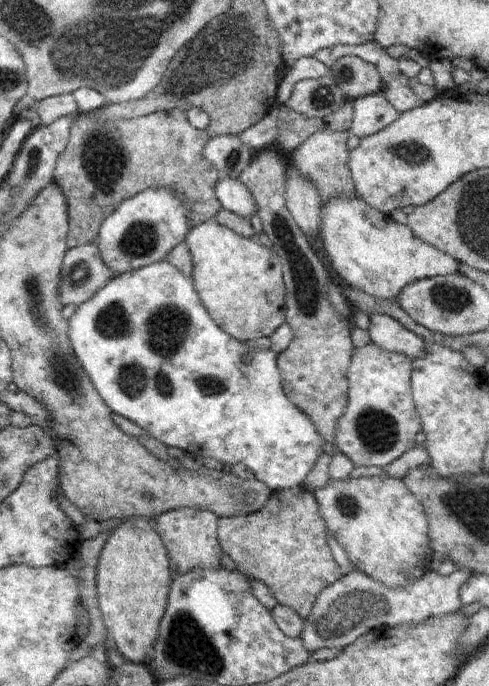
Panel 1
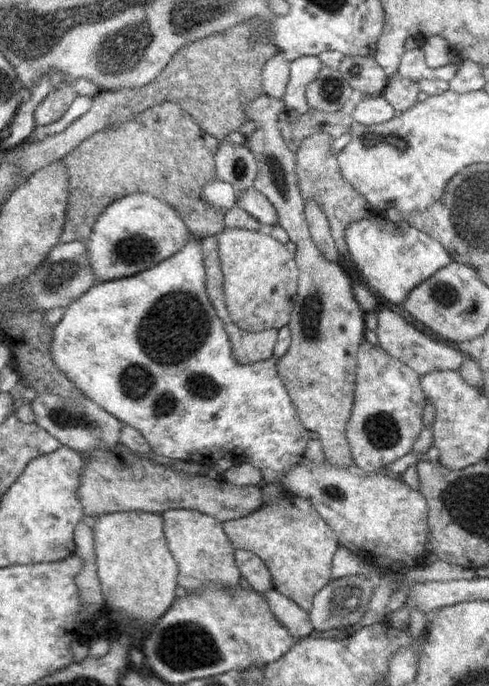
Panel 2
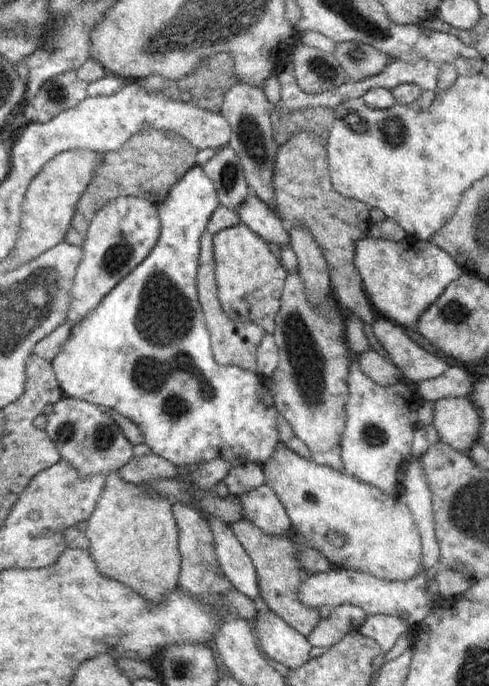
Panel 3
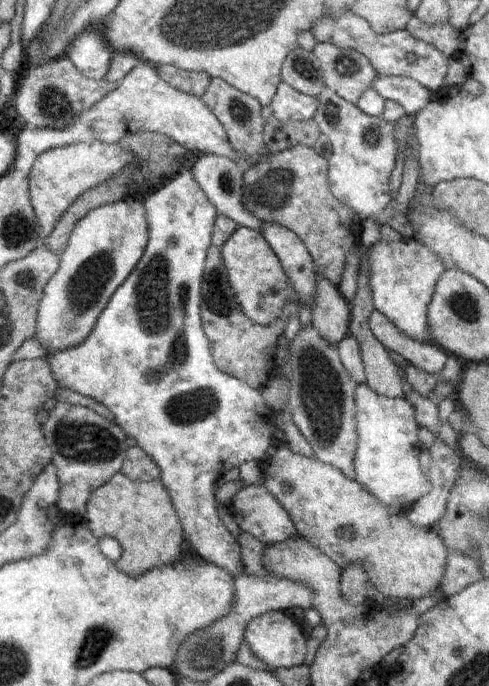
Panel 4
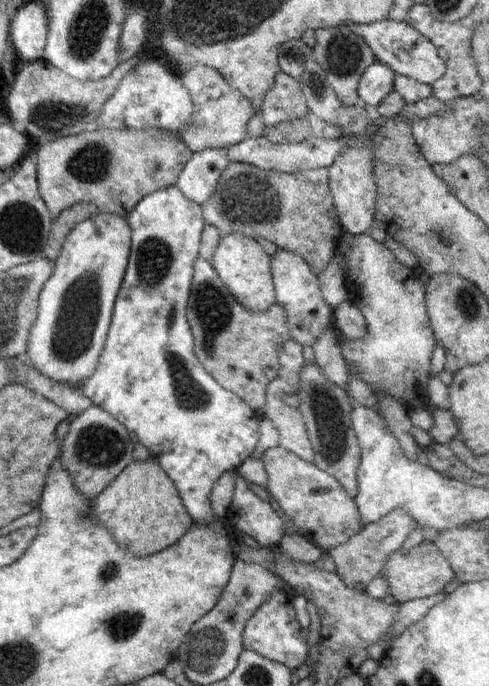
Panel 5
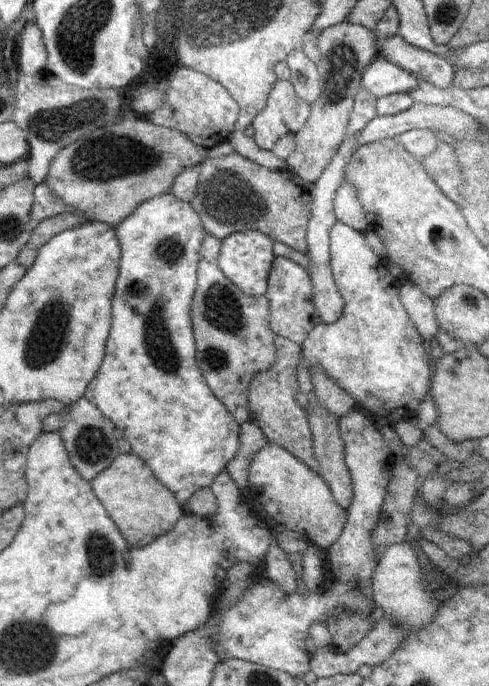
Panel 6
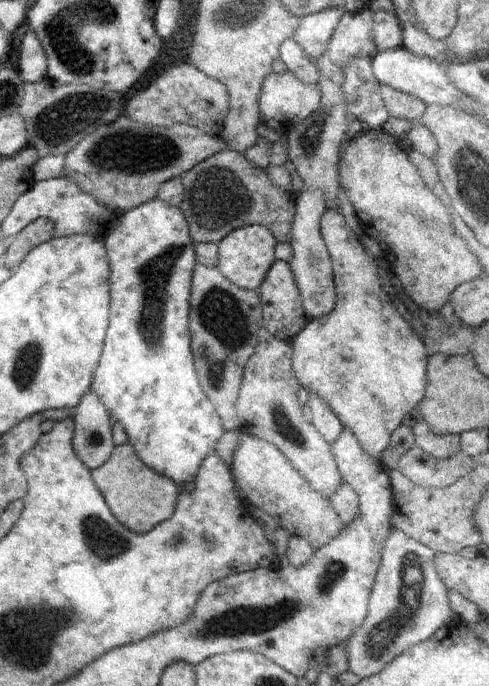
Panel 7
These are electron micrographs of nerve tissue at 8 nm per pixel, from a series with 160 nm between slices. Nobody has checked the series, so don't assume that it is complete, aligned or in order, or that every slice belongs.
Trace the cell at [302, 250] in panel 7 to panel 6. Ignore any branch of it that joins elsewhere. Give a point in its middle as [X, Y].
[330, 305]

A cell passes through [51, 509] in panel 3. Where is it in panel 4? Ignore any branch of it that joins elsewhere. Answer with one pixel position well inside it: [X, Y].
[31, 536]

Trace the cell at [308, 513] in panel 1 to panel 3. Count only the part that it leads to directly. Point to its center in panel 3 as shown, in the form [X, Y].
[278, 565]

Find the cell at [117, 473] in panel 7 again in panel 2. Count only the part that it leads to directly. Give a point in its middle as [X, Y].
[139, 574]

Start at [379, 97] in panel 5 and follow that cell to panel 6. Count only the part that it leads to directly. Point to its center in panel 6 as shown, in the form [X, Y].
[383, 79]

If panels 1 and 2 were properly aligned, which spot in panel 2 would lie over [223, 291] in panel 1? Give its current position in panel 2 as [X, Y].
[236, 291]

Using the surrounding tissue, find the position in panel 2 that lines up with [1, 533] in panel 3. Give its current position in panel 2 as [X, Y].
[3, 526]

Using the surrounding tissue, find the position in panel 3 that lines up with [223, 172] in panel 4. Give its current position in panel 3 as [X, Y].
[223, 170]

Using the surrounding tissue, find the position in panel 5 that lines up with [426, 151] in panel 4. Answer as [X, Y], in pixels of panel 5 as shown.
[425, 146]

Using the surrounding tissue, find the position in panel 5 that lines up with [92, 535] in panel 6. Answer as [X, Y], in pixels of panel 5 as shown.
[97, 539]

